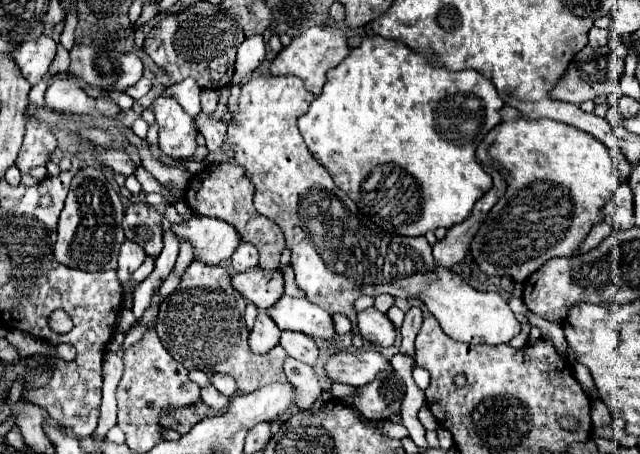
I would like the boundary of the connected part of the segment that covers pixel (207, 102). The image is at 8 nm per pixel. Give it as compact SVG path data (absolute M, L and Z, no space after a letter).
M201 90L201 108L203 112L215 112L217 104L219 104L219 96L221 90Z

